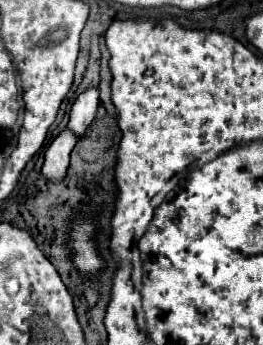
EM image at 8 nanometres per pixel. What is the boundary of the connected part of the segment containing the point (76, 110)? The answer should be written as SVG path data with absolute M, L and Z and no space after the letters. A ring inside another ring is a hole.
M89 87L87 91L83 91L71 107L69 129L75 131L77 135L83 135L83 131L89 127L89 123L93 121L95 113L97 113L97 105L99 105L99 89Z

